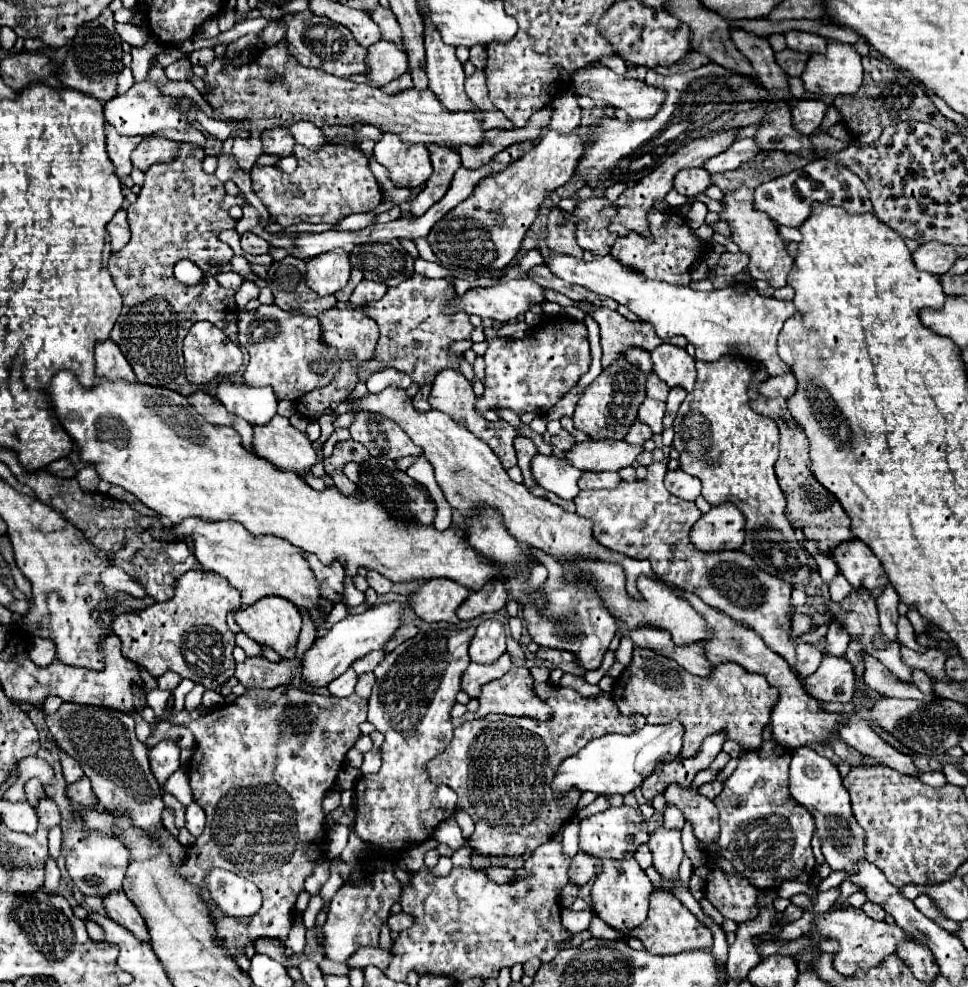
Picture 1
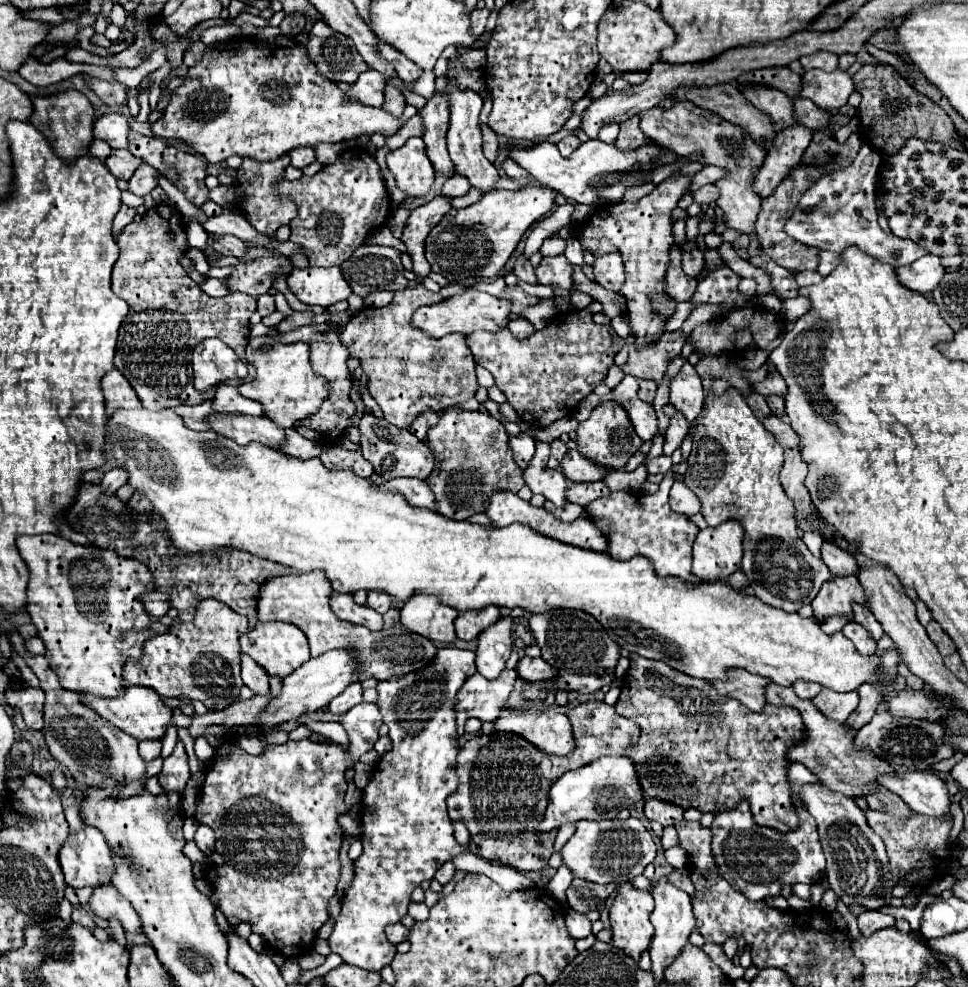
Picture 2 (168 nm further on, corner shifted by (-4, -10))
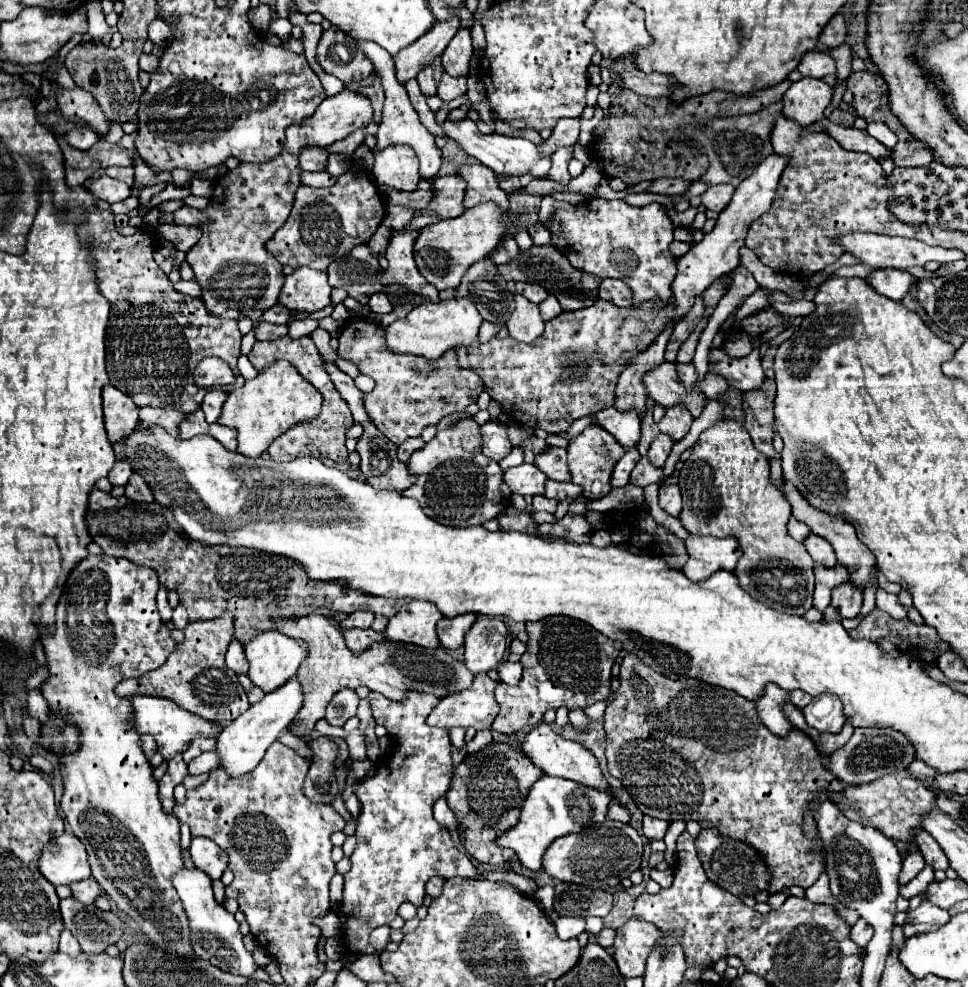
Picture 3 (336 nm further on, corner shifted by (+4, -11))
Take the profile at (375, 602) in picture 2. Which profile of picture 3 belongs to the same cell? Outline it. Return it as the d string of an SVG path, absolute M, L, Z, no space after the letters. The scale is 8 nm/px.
M355 611L355 613L347 615L347 619L343 619L339 625L341 625L341 629L345 629L345 627L369 629L371 623L373 623L373 615L369 611Z

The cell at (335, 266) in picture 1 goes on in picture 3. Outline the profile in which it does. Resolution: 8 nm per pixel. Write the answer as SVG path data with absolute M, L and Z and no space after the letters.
M299 267L285 277L279 303L289 311L321 311L325 305L331 305L331 289L325 271Z

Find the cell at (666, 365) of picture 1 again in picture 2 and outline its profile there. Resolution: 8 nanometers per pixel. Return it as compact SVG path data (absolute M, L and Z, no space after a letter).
M685 362L679 374L671 380L671 404L685 414L689 422L693 422L703 410L705 392L701 386L701 378L697 376L695 368Z

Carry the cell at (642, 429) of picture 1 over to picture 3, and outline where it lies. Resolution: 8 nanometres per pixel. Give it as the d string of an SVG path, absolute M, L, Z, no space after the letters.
M633 447L633 449L629 449L629 451L617 461L617 465L615 465L615 469L613 469L613 475L611 475L611 487L625 487L625 485L629 483L629 475L631 475L637 459L641 459L641 455L639 455L639 451Z

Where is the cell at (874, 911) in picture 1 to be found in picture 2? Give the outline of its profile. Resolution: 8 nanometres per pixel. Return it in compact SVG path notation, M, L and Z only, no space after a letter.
M871 910L871 912L863 912L859 918L859 930L863 936L869 936L873 934L875 930L881 930L881 928L889 928L895 924L895 918L889 916L889 914L881 914L877 910Z

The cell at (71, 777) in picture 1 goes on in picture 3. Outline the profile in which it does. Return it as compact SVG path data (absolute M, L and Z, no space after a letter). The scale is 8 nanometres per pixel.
M71 833L51 839L49 845L43 847L37 867L41 875L45 875L45 879L53 885L69 885L91 877L87 851L83 843Z

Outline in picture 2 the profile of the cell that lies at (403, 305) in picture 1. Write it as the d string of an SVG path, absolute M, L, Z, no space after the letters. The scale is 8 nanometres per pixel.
M417 284L413 288L395 292L395 298L389 306L363 308L355 316L351 316L351 320L341 330L341 342L345 342L351 356L361 360L361 368L369 376L369 382L367 382L369 394L375 398L375 402L383 410L383 416L397 428L409 428L415 416L421 414L421 410L431 408L439 412L439 410L445 410L445 406L449 408L455 402L465 402L473 398L477 392L479 384L475 378L475 360L469 346L465 344L465 336L447 334L445 338L429 338L429 334L425 334L423 330L417 330L417 326L413 326L411 322L413 312L419 306L437 304L441 300L443 300L441 294L433 294L423 284Z

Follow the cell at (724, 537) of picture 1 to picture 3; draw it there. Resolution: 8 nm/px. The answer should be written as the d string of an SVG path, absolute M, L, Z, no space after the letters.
M691 535L685 541L689 561L683 567L683 573L691 581L705 581L709 575L715 571L733 571L739 557L741 557L741 547L733 537L717 539L717 537L699 537Z

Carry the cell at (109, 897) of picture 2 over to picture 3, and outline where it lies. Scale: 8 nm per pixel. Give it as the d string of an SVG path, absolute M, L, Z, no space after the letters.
M93 877L81 879L77 883L71 883L69 887L71 887L71 895L75 899L79 899L81 903L85 903L85 905L95 903L95 899L101 895L101 887L99 887L99 883Z

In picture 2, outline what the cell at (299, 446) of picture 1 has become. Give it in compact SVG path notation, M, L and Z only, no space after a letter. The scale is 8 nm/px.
M213 414L213 430L227 438L233 438L237 444L245 446L249 442L261 442L273 450L283 452L285 430L269 418L253 418L243 414Z

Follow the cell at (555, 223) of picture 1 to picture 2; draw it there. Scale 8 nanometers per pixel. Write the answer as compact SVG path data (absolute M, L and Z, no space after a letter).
M565 254L543 258L541 264L535 268L537 280L545 286L561 286L571 290L573 288L573 270L575 266L565 258Z

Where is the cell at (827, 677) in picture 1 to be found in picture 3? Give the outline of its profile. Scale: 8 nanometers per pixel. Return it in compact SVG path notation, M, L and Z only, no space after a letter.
M817 695L813 701L803 709L805 721L809 727L817 729L819 733L839 733L843 729L843 703L835 695Z

